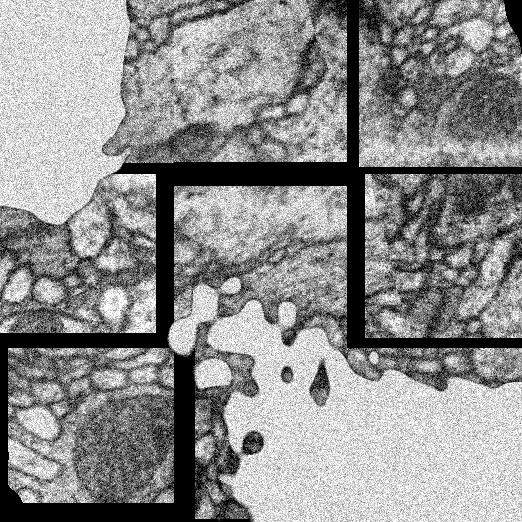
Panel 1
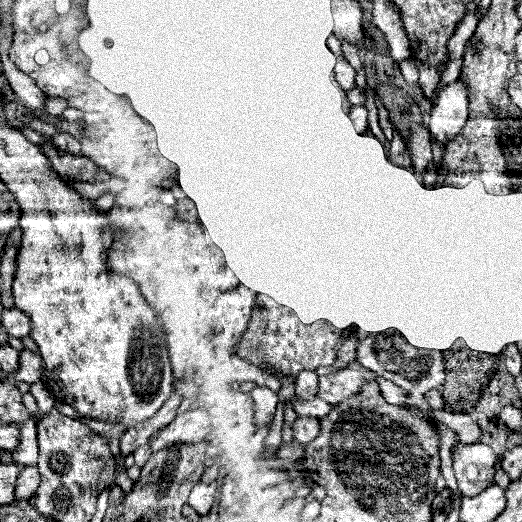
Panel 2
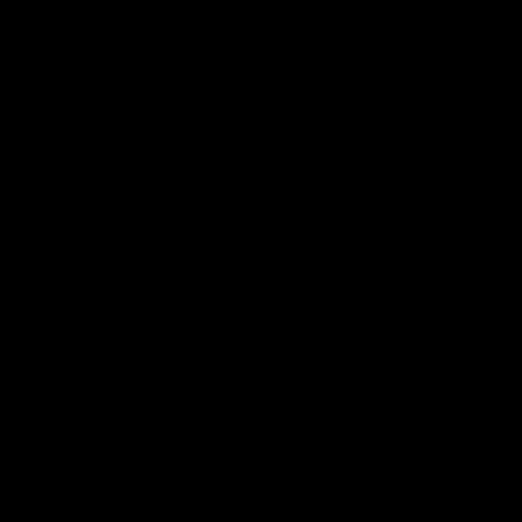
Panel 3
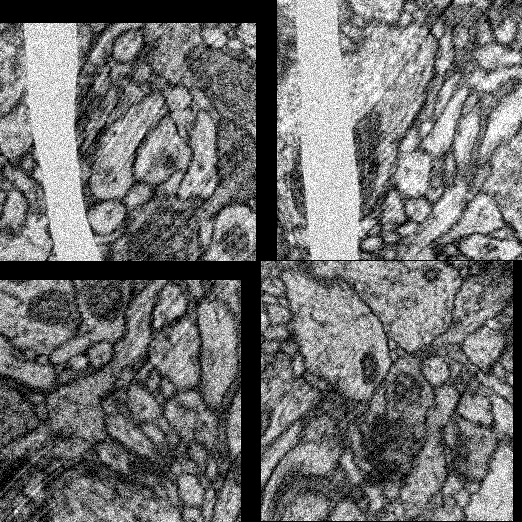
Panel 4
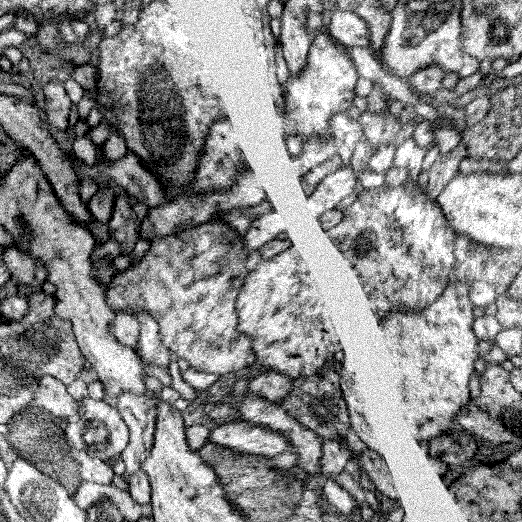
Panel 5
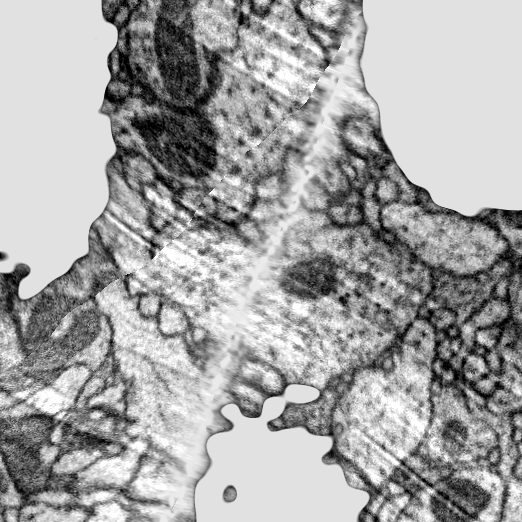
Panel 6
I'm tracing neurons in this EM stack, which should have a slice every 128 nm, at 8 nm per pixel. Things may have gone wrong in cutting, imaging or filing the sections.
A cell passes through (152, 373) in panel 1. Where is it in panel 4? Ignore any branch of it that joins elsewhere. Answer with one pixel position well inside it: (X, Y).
(140, 195)

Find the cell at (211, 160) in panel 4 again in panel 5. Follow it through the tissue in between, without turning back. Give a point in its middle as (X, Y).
(94, 470)

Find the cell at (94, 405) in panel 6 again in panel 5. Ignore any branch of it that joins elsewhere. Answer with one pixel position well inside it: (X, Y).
(117, 433)

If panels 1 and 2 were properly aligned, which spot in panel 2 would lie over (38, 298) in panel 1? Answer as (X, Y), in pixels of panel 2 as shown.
(212, 479)

